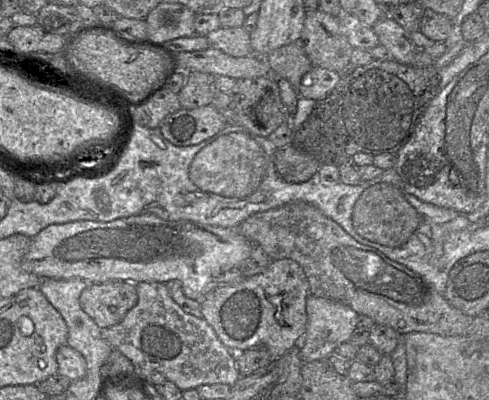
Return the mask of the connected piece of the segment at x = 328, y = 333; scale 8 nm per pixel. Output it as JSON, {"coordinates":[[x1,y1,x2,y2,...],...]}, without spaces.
{"coordinates":[[309,294,306,310,308,316,307,329,303,339,296,346,299,349,298,357,302,363,325,360,338,345,349,340,357,327,359,315,352,308,338,301]]}

